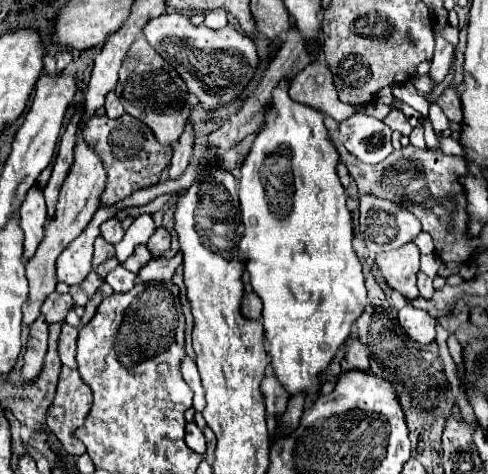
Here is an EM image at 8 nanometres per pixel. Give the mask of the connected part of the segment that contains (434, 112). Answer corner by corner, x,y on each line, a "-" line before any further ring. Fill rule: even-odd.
437,104
430,105
428,118
431,121
433,128
436,129
436,135
438,135
438,137
442,137
442,131
450,127
448,117
440,111
440,107

